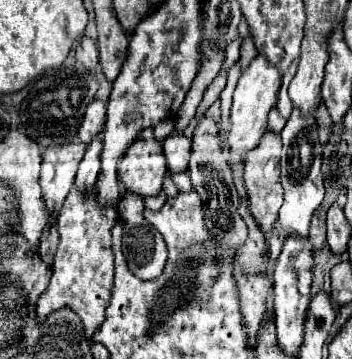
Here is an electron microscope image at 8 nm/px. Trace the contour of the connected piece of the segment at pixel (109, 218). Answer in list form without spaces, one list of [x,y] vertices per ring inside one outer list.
[[[96,184],[92,190],[78,190],[72,186],[70,196],[66,196],[58,212],[58,248],[54,262],[50,266],[52,276],[46,290],[36,302],[36,322],[44,324],[48,316],[60,308],[74,310],[84,326],[84,336],[92,340],[92,334],[102,326],[106,318],[106,308],[110,304],[114,288],[114,256],[112,256],[112,226],[118,220],[116,206],[98,206]]]

